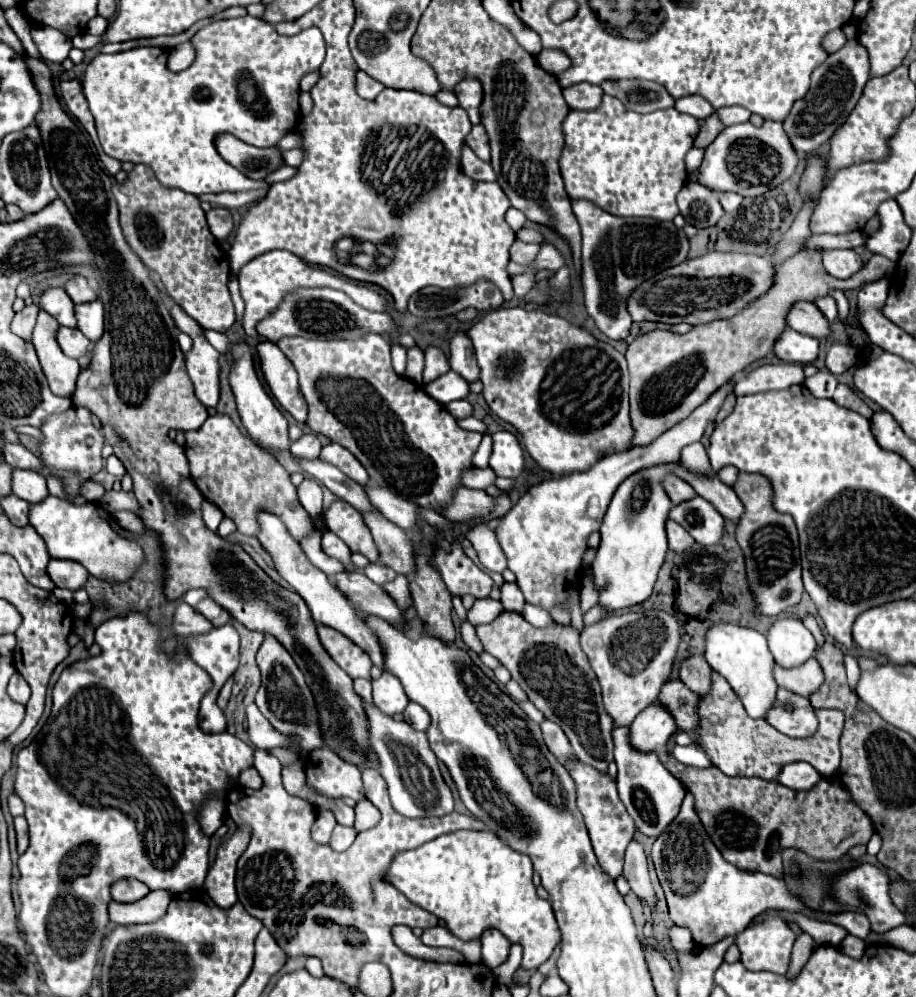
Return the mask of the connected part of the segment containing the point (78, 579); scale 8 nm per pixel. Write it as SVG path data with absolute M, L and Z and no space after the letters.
M50 559L48 577L52 579L52 583L56 587L64 587L64 589L76 591L76 589L84 587L88 571L76 561L54 561L54 559Z

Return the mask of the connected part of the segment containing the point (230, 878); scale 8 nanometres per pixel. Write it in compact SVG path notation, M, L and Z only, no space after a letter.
M242 825L234 831L230 839L220 843L216 859L208 869L204 889L220 907L232 907L236 903L236 889L234 889L236 863L240 855L246 851L248 843L250 843L250 829L248 825Z

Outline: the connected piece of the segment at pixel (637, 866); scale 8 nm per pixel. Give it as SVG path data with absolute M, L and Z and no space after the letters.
M632 839L628 849L626 849L626 859L624 859L624 879L628 881L630 889L642 899L644 905L655 911L657 907L657 900L650 879L648 879L648 865L646 865L646 853L644 847Z

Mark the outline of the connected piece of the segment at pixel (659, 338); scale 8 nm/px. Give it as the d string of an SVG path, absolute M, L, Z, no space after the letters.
M800 251L780 265L774 287L738 315L710 321L706 325L696 325L684 335L656 329L636 337L626 351L630 369L630 421L634 429L632 447L644 447L652 443L656 437L686 419L714 391L718 391L720 385L730 381L730 377L770 355L776 337L786 327L784 317L792 303L798 299L814 301L816 297L824 297L828 289L858 289L862 283L876 281L892 269L892 261L874 255L858 275L846 281L838 281L824 273L818 251Z

